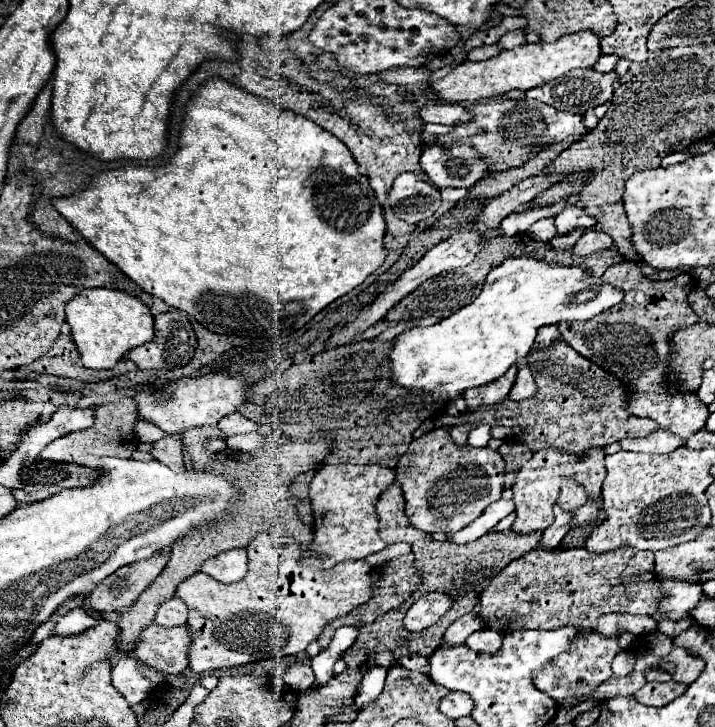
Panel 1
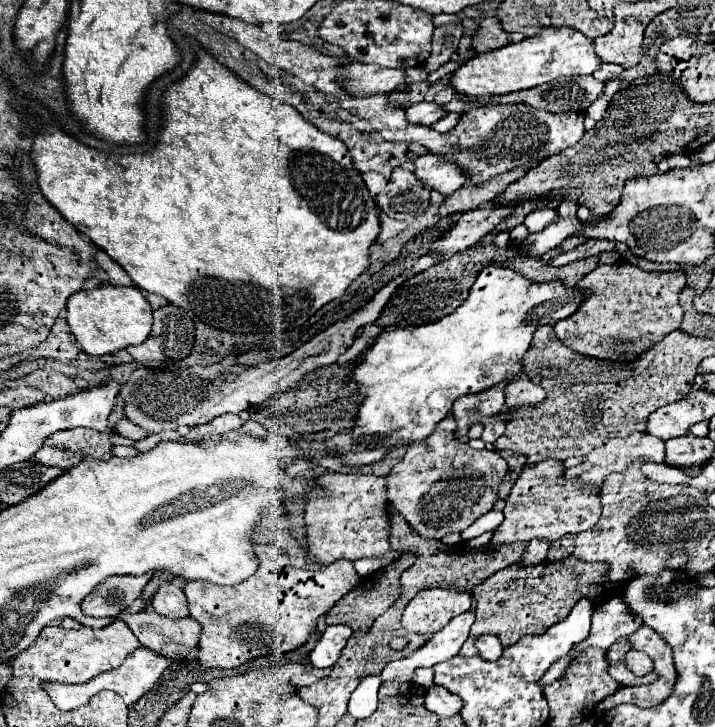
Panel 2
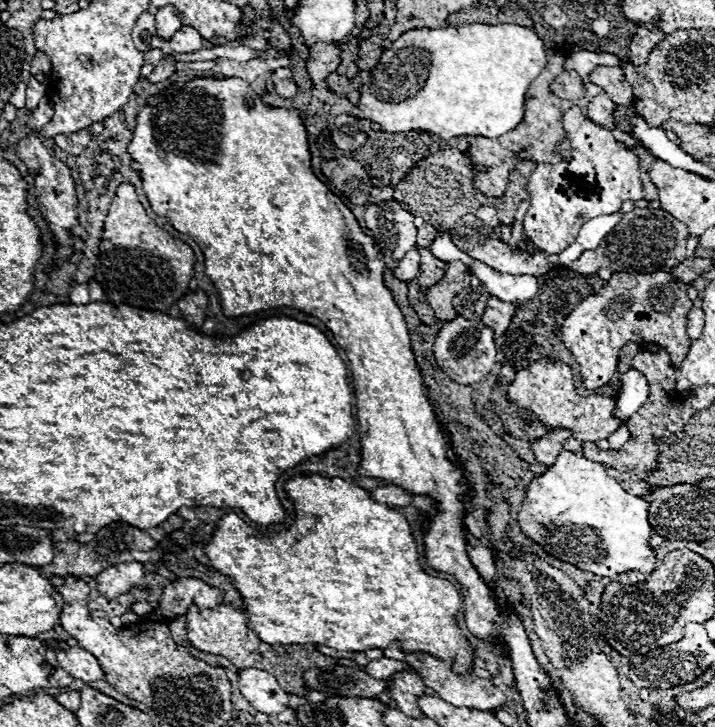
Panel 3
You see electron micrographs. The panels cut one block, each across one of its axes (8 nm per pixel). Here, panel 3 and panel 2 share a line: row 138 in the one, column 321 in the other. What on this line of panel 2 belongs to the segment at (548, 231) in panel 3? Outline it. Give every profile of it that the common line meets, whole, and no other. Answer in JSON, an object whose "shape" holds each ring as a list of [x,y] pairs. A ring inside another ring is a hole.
{"shape":[[[254,544],[254,552],[258,570],[236,586],[216,586],[206,580],[188,580],[182,586],[190,616],[202,624],[196,658],[204,670],[238,668],[258,656],[300,648],[316,630],[318,618],[360,582],[350,560],[338,560],[314,572],[292,568],[286,550],[278,546]]]}

